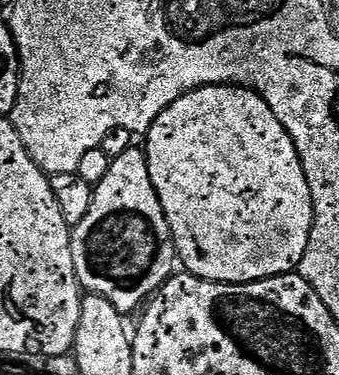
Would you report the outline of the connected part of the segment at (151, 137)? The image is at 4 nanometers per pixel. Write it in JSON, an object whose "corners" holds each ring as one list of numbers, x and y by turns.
{"corners":[[235,84,203,86,197,90,191,90,189,94,184,94,178,100,174,100,174,104,170,104,170,108,161,112,158,120,154,120,154,124,148,130,146,141,148,141,146,153,150,164,150,178,154,180,156,191,162,200,162,208,168,217,179,261,183,265,184,262,188,265,185,266,187,273,211,282,246,284,263,278,273,278,279,274,291,274,299,267,302,256,310,244,310,232,314,220,311,186,290,132,278,118,271,104,261,94,257,94,248,86]]}

